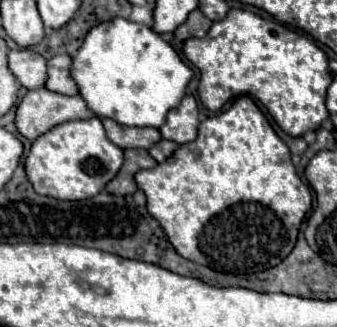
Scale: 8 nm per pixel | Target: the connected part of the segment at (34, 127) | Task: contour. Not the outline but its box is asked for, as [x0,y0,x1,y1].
[16,87,96,141]

